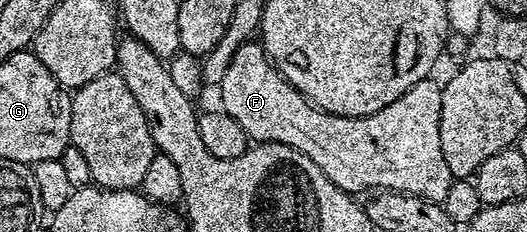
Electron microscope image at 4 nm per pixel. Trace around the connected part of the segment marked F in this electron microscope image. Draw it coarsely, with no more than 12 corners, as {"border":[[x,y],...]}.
{"border":[[262,44],[217,93],[252,142],[330,181],[441,203],[443,91],[417,82],[368,117],[306,101]]}

